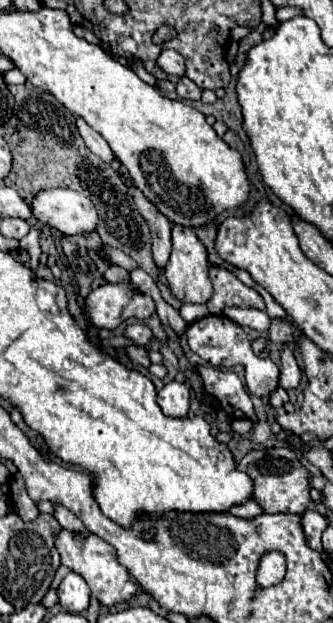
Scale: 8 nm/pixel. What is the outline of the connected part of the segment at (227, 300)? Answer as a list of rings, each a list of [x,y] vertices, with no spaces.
[[[211,266],[209,274],[211,274],[211,282],[213,282],[213,296],[207,302],[211,314],[221,314],[223,308],[227,308],[227,306],[265,310],[265,302],[259,296],[259,292],[245,286],[229,270]]]

